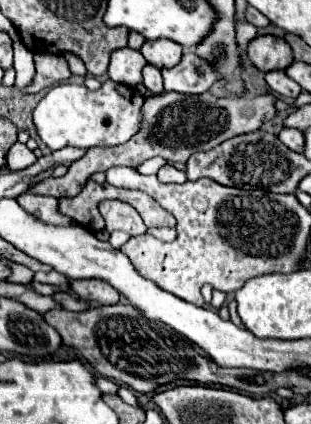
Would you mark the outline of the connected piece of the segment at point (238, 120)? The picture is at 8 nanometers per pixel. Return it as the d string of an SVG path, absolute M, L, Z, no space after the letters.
M169 92L163 96L147 98L143 104L145 124L141 126L141 132L133 136L133 140L121 146L111 146L111 148L105 148L105 146L89 148L81 160L69 166L69 172L63 178L47 178L31 186L31 192L41 192L55 198L65 198L65 196L69 198L69 196L75 196L85 186L87 178L91 178L95 172L107 172L113 166L135 168L153 156L161 156L171 162L187 162L187 158L195 152L211 150L233 136L259 130L263 122L275 116L273 104L275 104L275 98L271 94L217 98L211 92L205 92L201 96L181 96L181 94Z

